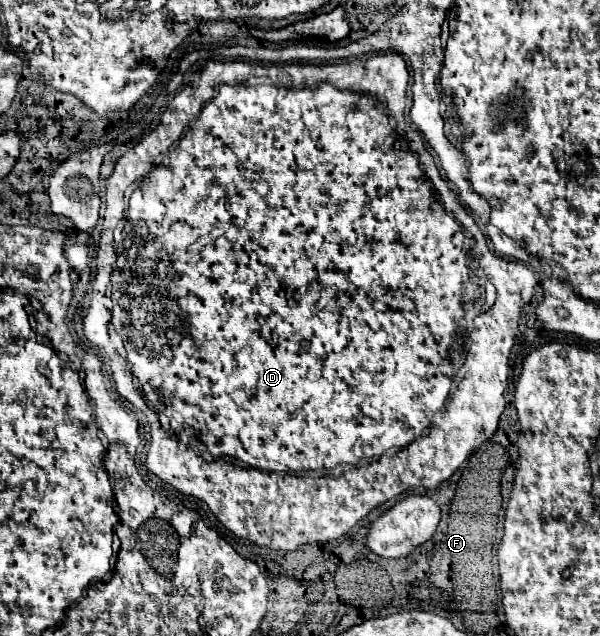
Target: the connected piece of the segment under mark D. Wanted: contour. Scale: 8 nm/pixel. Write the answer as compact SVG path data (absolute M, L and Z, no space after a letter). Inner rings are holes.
M199 50L194 52L195 56L198 56L198 59L196 63L185 72L182 86L177 93L179 92L178 94L180 94L180 90L182 90L186 82L188 84L190 80L194 80L194 78L196 78L196 74L208 66L208 62L214 62L214 86L212 86L212 90L194 90L194 102L192 102L192 98L180 98L180 106L176 104L176 106L174 106L174 110L168 110L167 108L159 125L154 128L154 130L144 134L140 142L134 146L134 148L130 148L124 156L120 156L120 158L118 158L114 172L112 172L112 174L110 174L110 178L106 180L106 204L108 204L108 206L106 206L106 212L104 212L102 238L100 236L99 239L99 249L96 257L97 274L92 284L93 292L90 308L88 308L88 314L84 316L84 336L86 336L88 342L100 348L100 361L102 363L101 370L104 376L104 384L108 390L108 394L110 394L111 398L120 406L120 408L129 414L129 402L125 400L128 400L132 394L138 394L138 388L136 388L134 378L132 378L132 374L134 374L134 376L138 378L138 382L140 382L140 390L142 390L144 400L146 400L146 402L148 402L148 404L150 404L150 406L152 406L152 408L161 415L161 417L159 417L160 422L158 422L158 414L156 414L152 408L146 408L146 412L148 412L148 422L150 422L150 428L152 428L152 430L150 430L150 434L152 434L152 444L150 444L150 450L148 450L148 456L146 456L146 468L148 468L152 474L156 474L162 482L166 482L166 484L170 484L172 488L176 488L180 494L194 496L194 498L198 498L198 500L206 502L206 504L208 504L208 508L212 510L212 514L216 516L216 520L218 520L220 524L224 524L224 526L226 526L232 534L236 534L238 538L248 538L248 540L250 540L250 542L254 542L256 546L260 546L260 548L268 548L268 550L274 550L274 552L296 552L298 548L302 548L302 546L306 546L306 544L324 544L324 542L328 542L328 540L336 540L336 538L340 538L340 536L342 536L342 534L346 534L346 532L348 532L348 530L350 530L356 522L360 522L364 516L368 516L368 514L370 514L376 506L380 506L380 504L384 504L384 502L388 502L388 500L392 500L392 498L398 498L398 496L408 494L408 492L416 492L416 490L420 490L420 488L424 488L424 490L434 490L434 488L438 488L438 486L440 486L440 482L448 480L454 472L463 466L465 461L468 459L468 456L475 452L480 444L484 444L486 440L490 440L490 438L494 436L494 432L498 430L500 414L504 412L504 406L506 406L506 402L504 402L504 390L506 390L506 386L508 386L508 356L510 356L510 348L512 348L514 338L516 338L516 334L518 334L518 320L520 320L520 314L522 314L522 306L524 306L524 304L532 298L532 292L534 292L534 286L536 286L536 278L534 278L534 272L532 272L526 264L522 264L522 262L514 262L514 260L504 260L504 258L500 258L500 256L496 256L496 254L492 254L492 252L488 250L486 240L484 240L484 234L482 234L482 232L480 232L480 228L476 226L474 218L472 218L472 216L470 216L470 214L462 208L463 206L460 206L460 204L456 202L454 192L452 192L452 190L448 188L448 184L440 178L438 168L436 168L436 164L434 164L434 158L430 156L430 152L428 152L428 150L426 150L426 146L424 146L422 134L420 134L418 130L410 128L410 126L404 122L402 112L404 112L404 106L406 106L408 70L406 70L406 62L404 62L404 58L402 58L400 54L381 54L365 58L347 58L340 59L338 63L328 62L317 65L298 62L291 63L291 86L306 86L306 88L278 88L278 86L268 86L268 84L262 84L262 86L248 86L245 82L247 80L243 75L245 74L245 67L248 65L246 61L235 60L222 62L210 59L206 62L206 64L200 67ZM380 100L386 104L386 108L388 108L388 112L390 112L390 116L392 116L392 118L396 118L396 122L398 122L398 130L400 130L400 134L404 134L404 136L408 138L410 148L406 146L406 138L402 138L402 136L400 136L400 134L398 134L398 132L390 126L390 120L388 120L386 108L382 106L382 102L380 102ZM418 160L422 162L422 166L424 166L424 170L426 170L426 176L432 180L432 184L434 184L434 188L436 188L436 192L438 192L438 198L444 202L446 210L450 210L450 214L454 214L454 216L458 218L458 222L462 222L462 226L466 226L466 230L470 230L470 232L474 234L474 238L476 238L476 242L478 242L478 244L476 244L476 246L478 246L478 248L476 248L476 254L478 254L478 258L480 258L480 266L484 266L484 270L478 270L478 260L474 258L474 240L472 240L472 234L470 234L470 232L466 232L460 224L456 224L456 220L448 216L448 212L444 210L444 206L442 206L440 202L436 202L436 198L434 198L434 194L432 194L432 186L430 186L428 178L424 176L424 172L422 172L422 168L420 168L420 162L418 162ZM136 180L142 180L142 184L138 187L133 187L134 190L130 195L128 207L126 207L124 201L126 188L130 188L128 186L132 186ZM484 272L486 272L488 280L490 280L490 282L496 286L496 290L498 290L498 298L496 298L494 306L486 312L486 316L488 316L490 324L484 324L484 326L482 326L482 324L476 324L476 330L472 332L472 346L470 346L470 350L468 350L466 362L462 364L462 368L460 368L460 360L452 366L450 352L452 352L452 346L454 346L454 336L456 336L456 334L462 334L462 332L466 334L466 328L464 328L464 324L462 324L462 322L473 322L478 314L482 312L482 306L484 306L484 302L486 302L486 300L484 300L484 282L486 282ZM111 292L114 294L114 302L112 302L114 306L112 306L112 313L110 308L107 308L104 303L104 300L106 300L107 296L111 295ZM452 376L456 376L456 378L454 378L454 390L452 390L452 396L450 396L450 400L448 400L450 386L452 386ZM106 379L114 379L114 382L116 382L116 389L107 384L107 382L105 382Z

